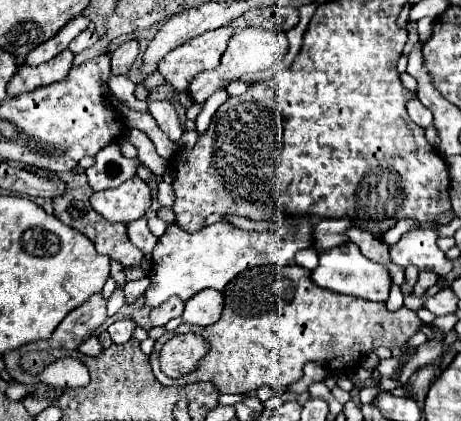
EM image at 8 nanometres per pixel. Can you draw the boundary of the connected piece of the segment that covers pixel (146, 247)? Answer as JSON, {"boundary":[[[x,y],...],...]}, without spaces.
{"boundary":[[[145,217],[127,223],[127,235],[129,235],[131,243],[137,245],[145,255],[149,255],[149,253],[153,251],[155,243],[157,243],[157,237],[149,231],[149,227],[147,227],[147,219],[145,219]]]}

